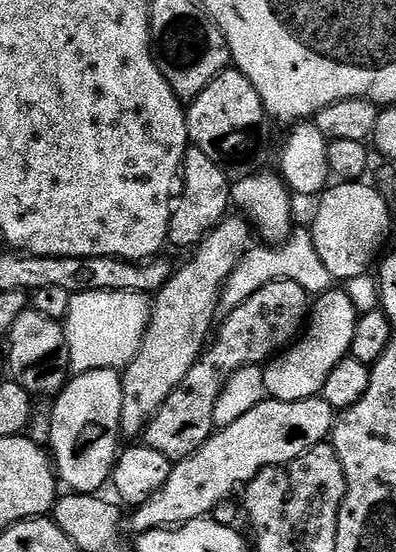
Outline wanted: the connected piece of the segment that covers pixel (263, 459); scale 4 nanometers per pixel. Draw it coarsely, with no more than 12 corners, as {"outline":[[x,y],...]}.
{"outline":[[322,395],[263,399],[129,516],[134,533],[210,517],[234,488],[330,437]]}

